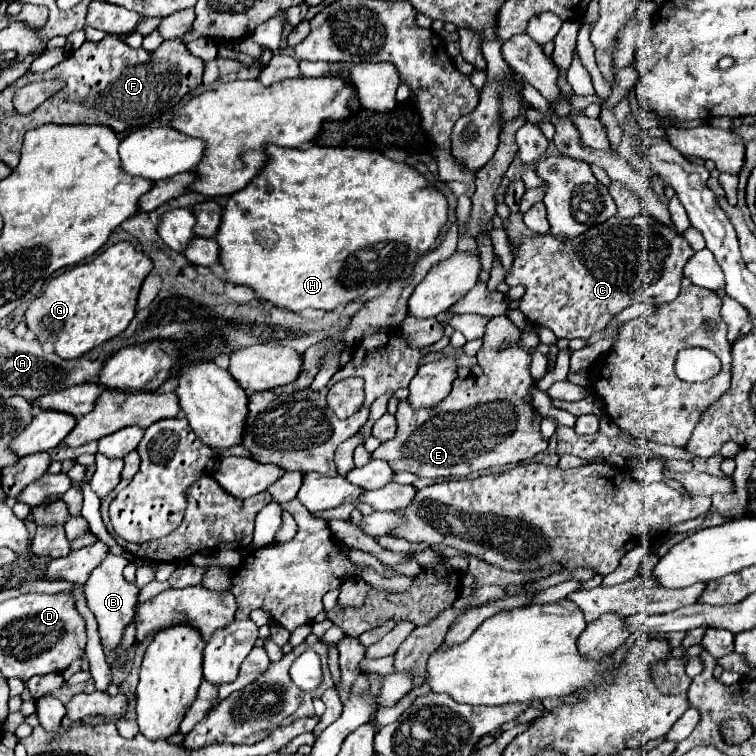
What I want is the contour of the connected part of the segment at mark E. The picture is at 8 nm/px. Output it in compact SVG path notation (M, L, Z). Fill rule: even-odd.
M508 316L490 318L482 338L484 348L476 356L482 374L456 378L452 392L434 408L414 410L406 400L400 402L396 436L382 442L372 458L390 462L394 472L406 470L422 478L448 478L518 464L546 450L548 440L542 438L534 422L530 352L520 346L520 336L522 330ZM500 344L506 344L506 350L498 352Z

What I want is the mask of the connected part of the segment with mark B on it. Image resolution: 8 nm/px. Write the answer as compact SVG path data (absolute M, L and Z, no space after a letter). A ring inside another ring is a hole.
M112 552L104 558L104 562L100 562L100 566L90 574L90 578L86 580L86 588L84 588L84 596L88 602L88 608L92 610L92 614L96 616L98 622L98 632L100 632L100 640L104 646L104 652L112 652L120 640L122 640L122 630L124 626L132 620L134 616L134 604L138 598L138 588L136 584L128 584L122 578L122 570L128 564L126 558L122 556L114 556Z

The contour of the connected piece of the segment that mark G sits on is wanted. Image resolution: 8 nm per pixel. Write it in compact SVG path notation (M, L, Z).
M118 242L104 252L100 252L96 258L92 258L86 264L78 264L60 276L52 278L42 292L40 298L36 298L30 308L26 310L26 324L28 328L38 336L40 342L52 342L56 348L56 354L60 358L78 358L80 354L86 354L88 350L100 346L102 342L110 340L112 336L120 334L136 316L136 298L140 292L140 286L144 278L152 270L152 260L142 250L136 250L130 242Z

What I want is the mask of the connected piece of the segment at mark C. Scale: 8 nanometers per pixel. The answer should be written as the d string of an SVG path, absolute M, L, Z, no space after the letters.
M640 214L636 218L608 218L604 224L594 226L580 238L568 242L558 242L558 238L550 234L526 238L520 246L516 246L516 250L518 256L514 258L512 270L506 274L506 284L522 284L526 288L520 310L532 324L548 326L556 334L556 338L568 340L590 338L592 334L600 332L614 314L632 304L662 304L674 300L680 292L684 264L694 254L686 238L678 236L670 226L656 222L656 218L652 218L650 214Z

